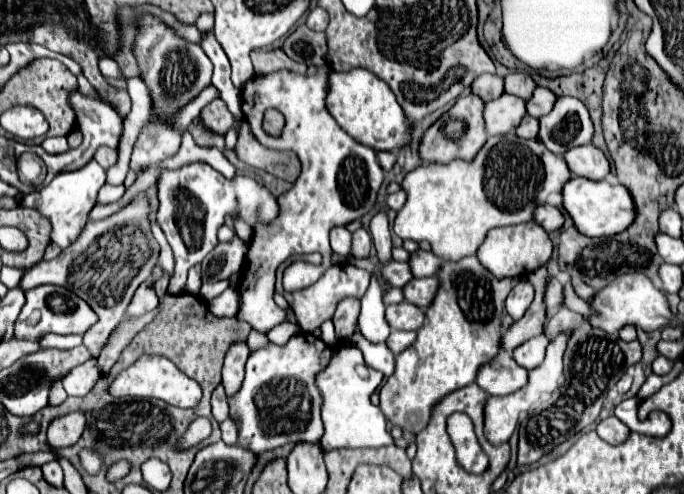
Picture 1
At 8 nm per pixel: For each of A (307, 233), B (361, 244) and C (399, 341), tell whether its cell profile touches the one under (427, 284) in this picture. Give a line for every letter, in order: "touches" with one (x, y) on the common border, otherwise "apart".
A: apart
B: apart
C: apart

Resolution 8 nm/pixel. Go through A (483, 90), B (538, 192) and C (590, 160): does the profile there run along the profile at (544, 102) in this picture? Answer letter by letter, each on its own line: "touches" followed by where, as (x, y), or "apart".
A: apart
B: apart
C: apart

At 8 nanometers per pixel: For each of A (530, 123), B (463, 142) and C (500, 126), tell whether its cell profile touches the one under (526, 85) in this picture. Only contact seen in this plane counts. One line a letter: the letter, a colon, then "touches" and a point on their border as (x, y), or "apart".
A: apart
B: apart
C: touches (515, 96)

